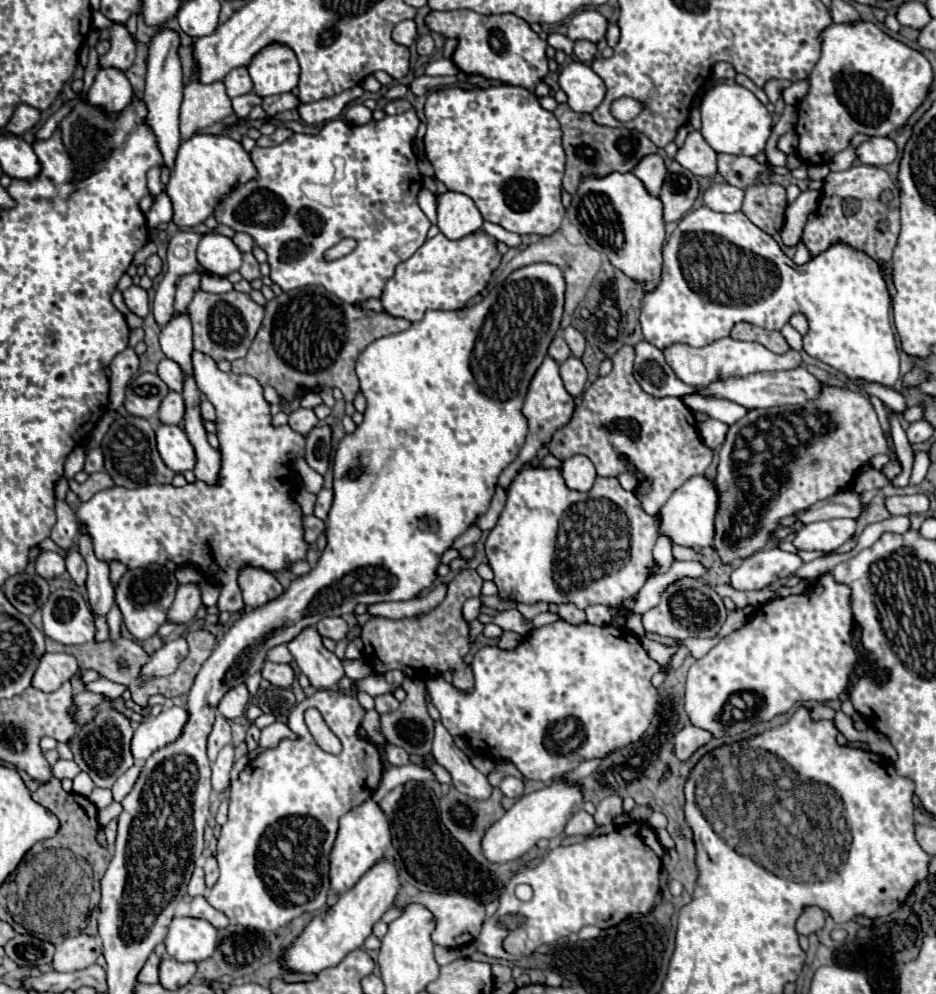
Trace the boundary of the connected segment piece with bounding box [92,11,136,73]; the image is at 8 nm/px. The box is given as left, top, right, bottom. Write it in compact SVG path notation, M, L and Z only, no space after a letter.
M93 11L92 25L95 28L108 29L112 33L112 39L110 39L112 47L110 47L110 51L106 55L98 57L98 69L114 67L114 69L126 73L130 69L132 61L134 61L134 55L136 55L136 43L128 35L126 27L106 19L100 11Z

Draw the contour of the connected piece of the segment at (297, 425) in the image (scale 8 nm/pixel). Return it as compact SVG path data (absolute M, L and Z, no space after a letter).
M298 409L288 417L288 425L306 437L318 425L318 417L312 409Z

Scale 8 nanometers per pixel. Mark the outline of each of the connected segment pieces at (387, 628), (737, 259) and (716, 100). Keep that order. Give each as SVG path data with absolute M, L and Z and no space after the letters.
M464 569L460 571L450 583L448 583L448 595L440 607L436 607L432 613L418 617L418 619L402 619L392 621L384 617L370 619L362 625L362 643L364 643L364 659L374 669L374 673L384 675L390 669L400 669L410 679L430 679L438 673L452 671L454 679L452 685L460 689L462 693L472 693L474 689L474 675L472 669L464 663L464 655L470 651L470 625L464 619L462 605L470 597L478 597L482 589L482 577L476 573L476 569Z
M700 207L690 211L678 223L664 247L662 283L658 285L658 291L644 295L640 323L644 339L658 349L668 349L674 343L706 347L728 337L732 327L740 321L764 329L782 329L794 313L804 313L810 321L810 331L804 335L804 351L810 357L834 367L846 377L860 377L894 387L900 377L900 359L890 329L890 293L878 263L874 263L866 253L838 243L816 259L810 259L806 265L794 267L780 245L754 227L742 211L728 215Z
M738 83L716 85L714 89L710 89L702 99L700 113L702 113L700 133L716 153L754 157L764 151L772 133L772 115L768 113L768 109L756 99L752 91L748 91Z

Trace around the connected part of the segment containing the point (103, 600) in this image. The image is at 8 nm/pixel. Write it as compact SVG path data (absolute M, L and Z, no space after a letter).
M88 533L78 535L78 551L82 553L86 565L88 565L88 601L94 609L96 617L96 639L106 641L108 639L108 625L106 625L106 613L114 605L114 583L110 579L110 567L106 561L98 559L94 555L92 539Z

